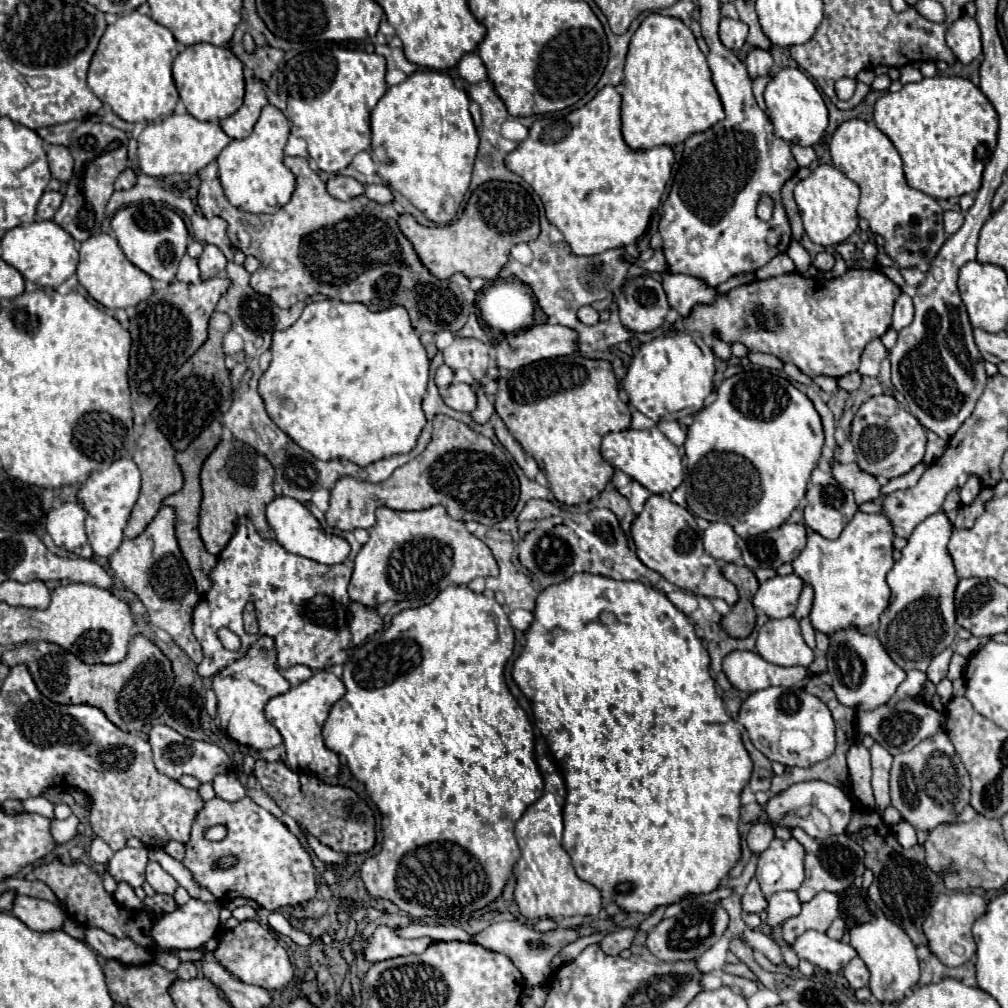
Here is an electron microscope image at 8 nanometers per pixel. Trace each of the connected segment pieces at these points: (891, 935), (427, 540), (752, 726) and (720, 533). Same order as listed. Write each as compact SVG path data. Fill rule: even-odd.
M874 915L868 923L856 925L850 929L850 945L858 951L860 959L866 963L870 971L870 989L872 995L880 1003L896 1003L900 1001L916 983L920 977L918 969L918 957L916 947L908 939L908 935L890 919L884 915Z
M442 505L424 511L378 507L370 539L356 555L348 595L352 601L368 607L382 605L390 599L426 605L448 585L466 585L474 577L488 575L498 575L498 565L490 547L472 535L462 521L452 519Z
M768 687L752 693L740 709L740 723L746 727L754 747L762 751L770 761L778 761L786 767L810 767L818 761L824 761L834 751L834 719L828 707L806 693L804 689L786 689L786 687ZM794 731L802 731L810 745L798 747Z
M712 523L704 531L704 549L714 559L722 559L726 563L734 563L740 559L738 535L728 527L728 523Z

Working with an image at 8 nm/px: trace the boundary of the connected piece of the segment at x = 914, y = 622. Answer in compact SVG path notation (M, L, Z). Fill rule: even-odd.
M944 511L924 519L914 533L908 537L908 545L902 549L900 561L894 563L886 581L892 589L892 599L886 611L880 615L878 639L892 657L892 661L904 671L918 669L928 671L930 661L940 653L948 639L956 639L956 617L954 617L954 589L958 577L946 549L952 525Z

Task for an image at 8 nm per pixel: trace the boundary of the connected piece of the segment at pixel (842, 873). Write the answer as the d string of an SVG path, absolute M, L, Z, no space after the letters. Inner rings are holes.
M800 827L792 829L792 837L798 839L806 849L806 879L798 889L798 897L802 903L810 901L820 891L832 891L840 893L848 885L852 885L856 875L864 873L864 849L850 839L848 835L834 835L828 839L812 839L806 831L800 831Z

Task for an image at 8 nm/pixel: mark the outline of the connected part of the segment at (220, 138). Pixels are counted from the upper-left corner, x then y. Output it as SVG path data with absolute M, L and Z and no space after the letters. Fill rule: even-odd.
M190 113L168 115L162 121L148 123L148 127L138 135L138 163L140 171L150 177L168 177L168 175L192 175L200 167L206 167L214 161L220 151L232 139L224 135L222 127L212 121L198 121Z

